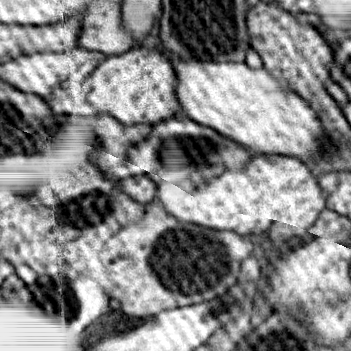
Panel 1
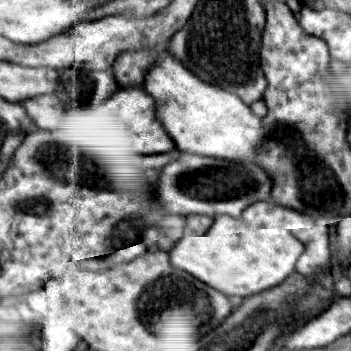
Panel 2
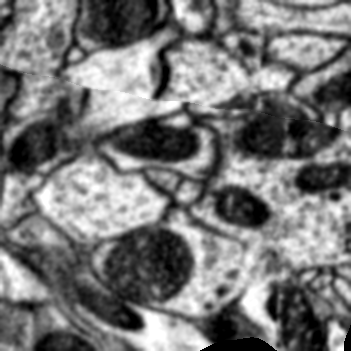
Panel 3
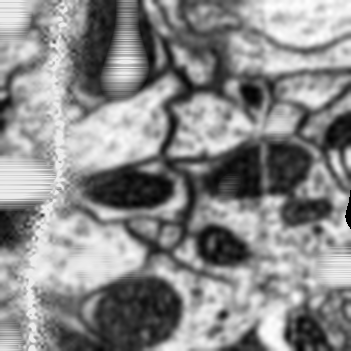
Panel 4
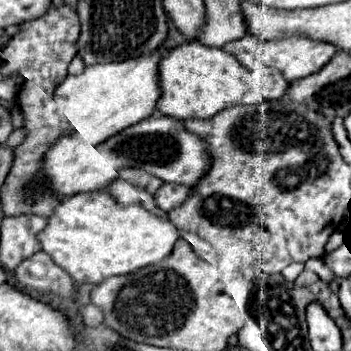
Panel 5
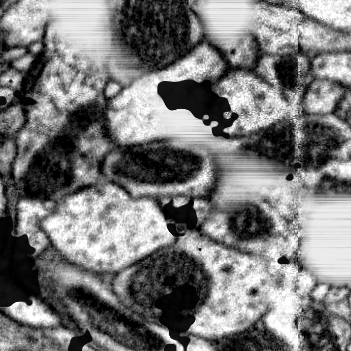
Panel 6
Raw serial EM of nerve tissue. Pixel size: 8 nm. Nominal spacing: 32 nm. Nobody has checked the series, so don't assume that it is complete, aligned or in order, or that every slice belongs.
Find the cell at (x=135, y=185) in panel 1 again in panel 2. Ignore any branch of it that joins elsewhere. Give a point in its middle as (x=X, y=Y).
(x=172, y=225)

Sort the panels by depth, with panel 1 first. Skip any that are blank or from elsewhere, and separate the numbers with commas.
1, 5, 3, 4, 6, 2

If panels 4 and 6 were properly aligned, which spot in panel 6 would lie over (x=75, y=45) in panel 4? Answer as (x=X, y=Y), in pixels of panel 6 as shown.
(x=115, y=19)

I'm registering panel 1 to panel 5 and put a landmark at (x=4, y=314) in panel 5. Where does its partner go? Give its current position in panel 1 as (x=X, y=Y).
(x=339, y=257)

